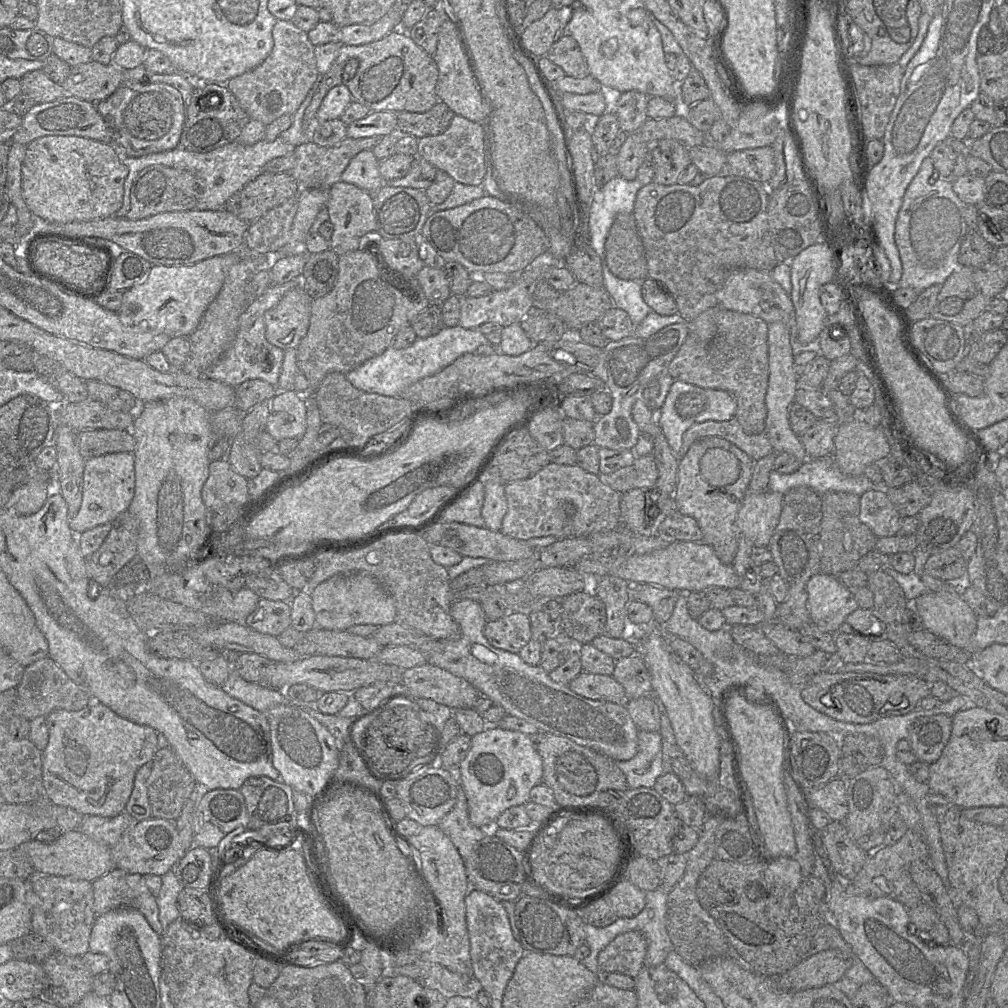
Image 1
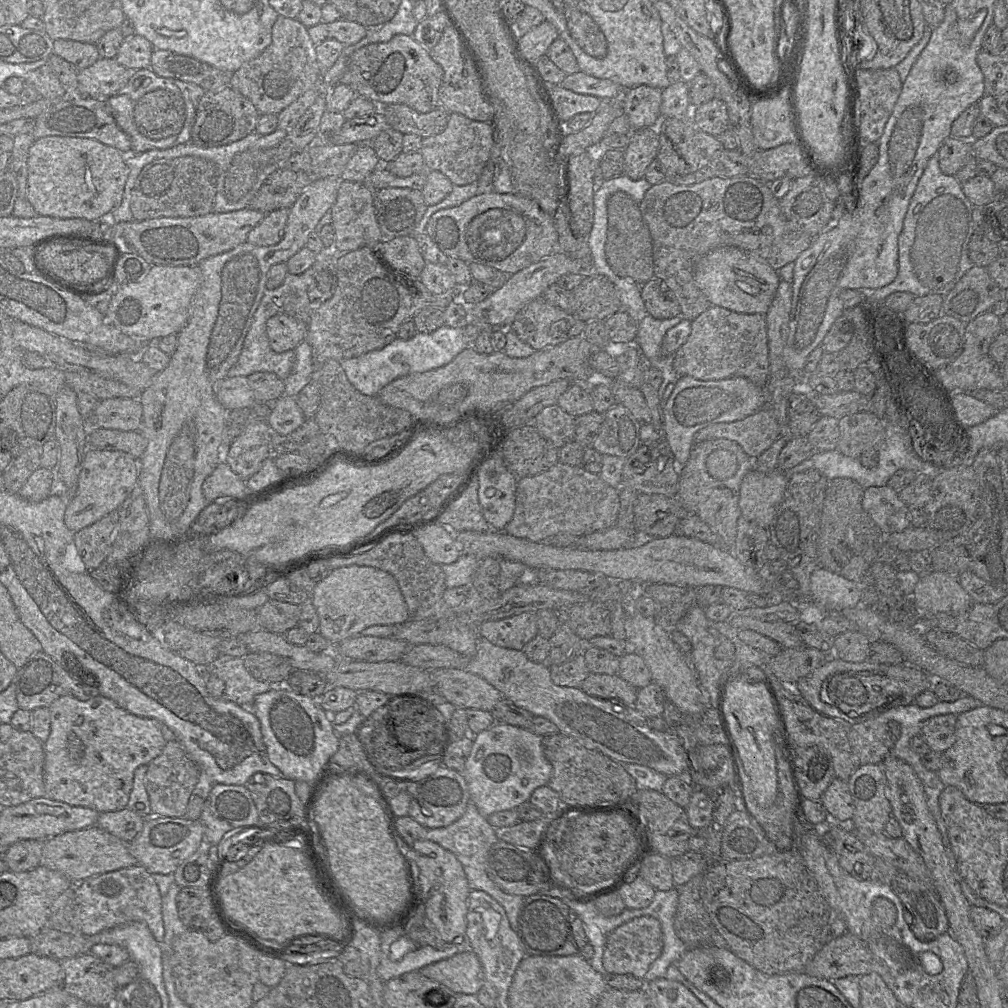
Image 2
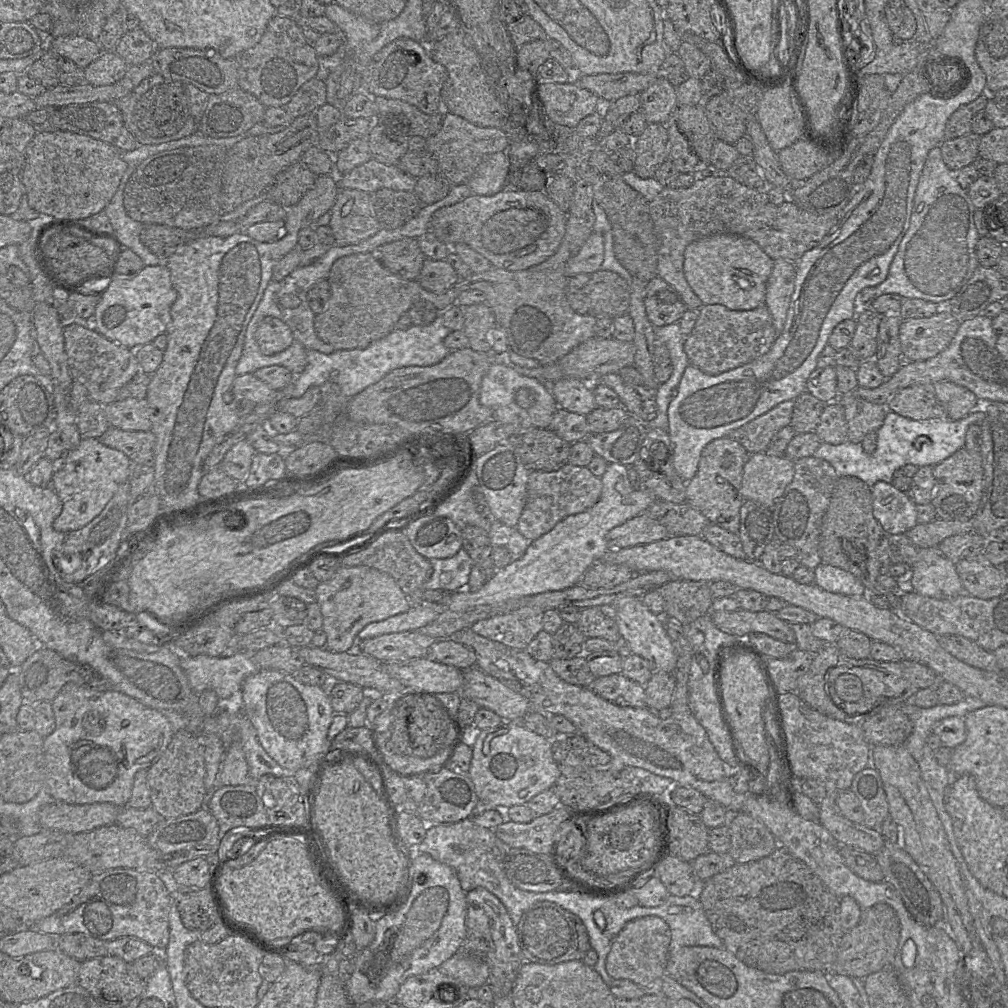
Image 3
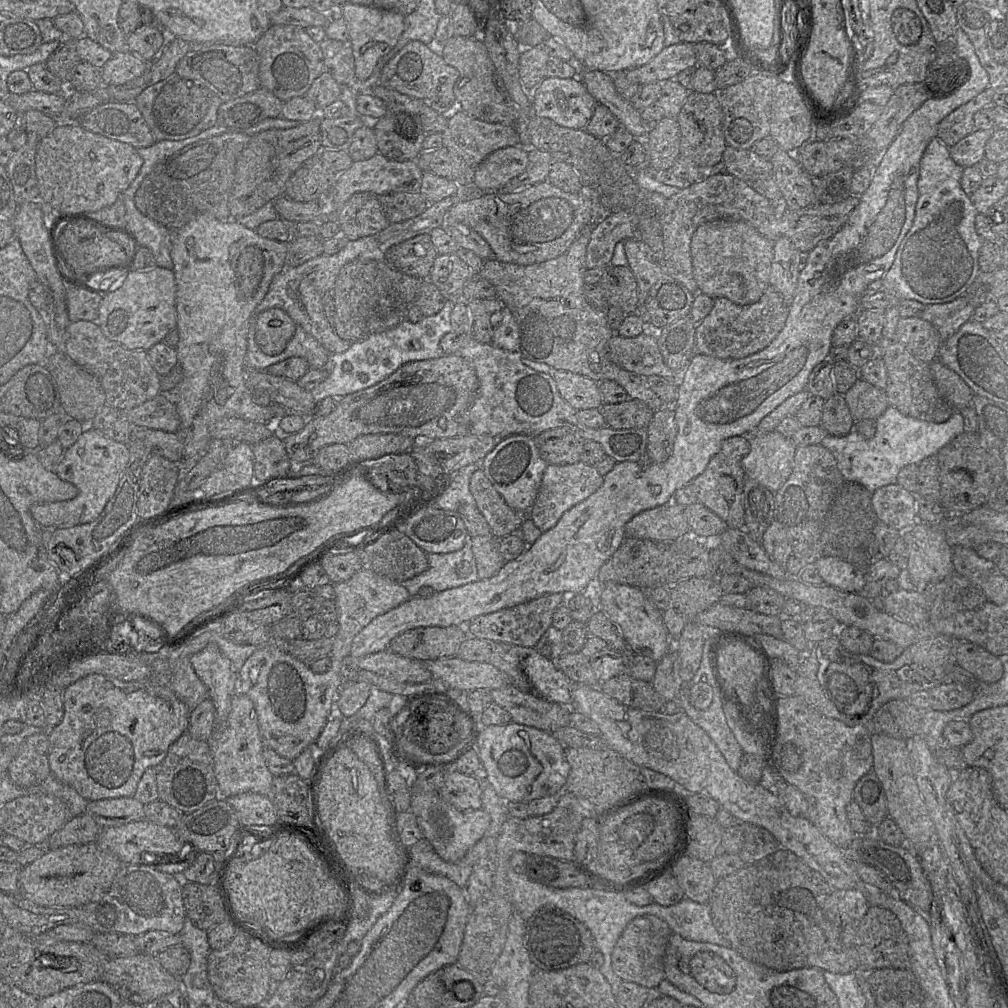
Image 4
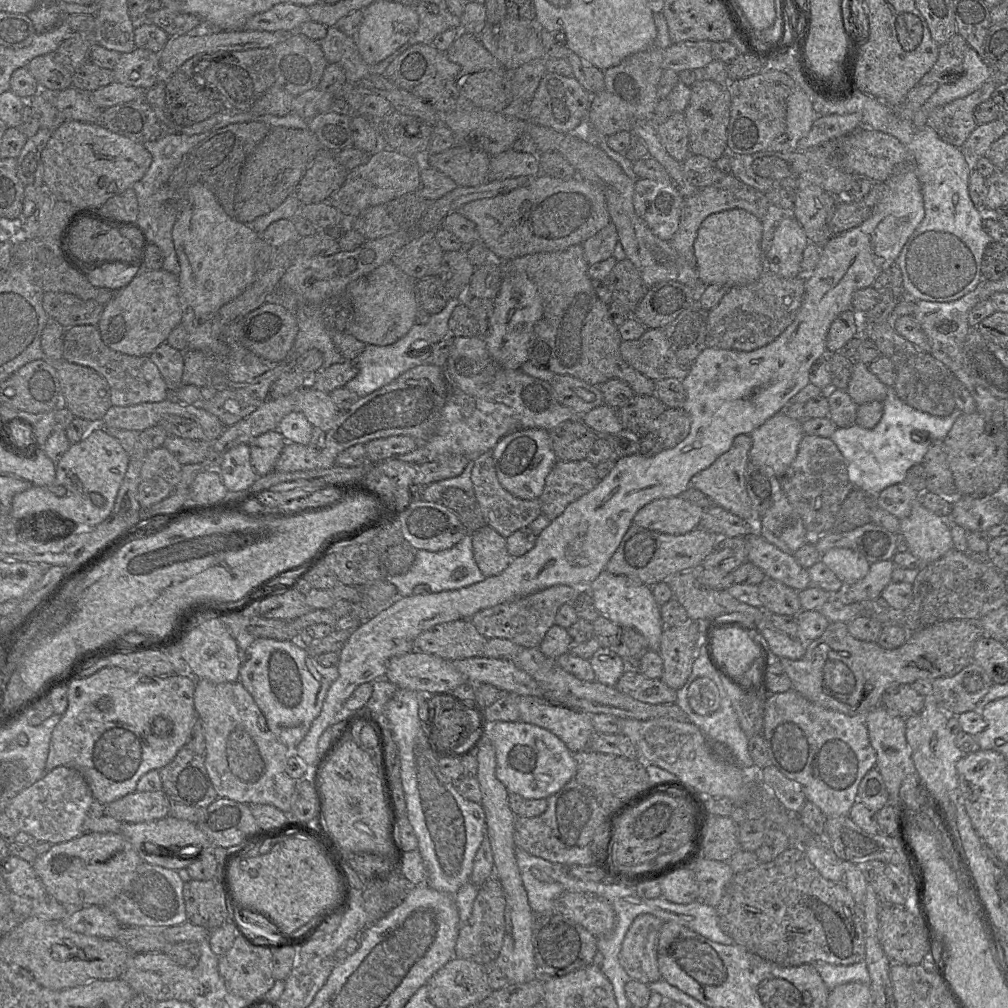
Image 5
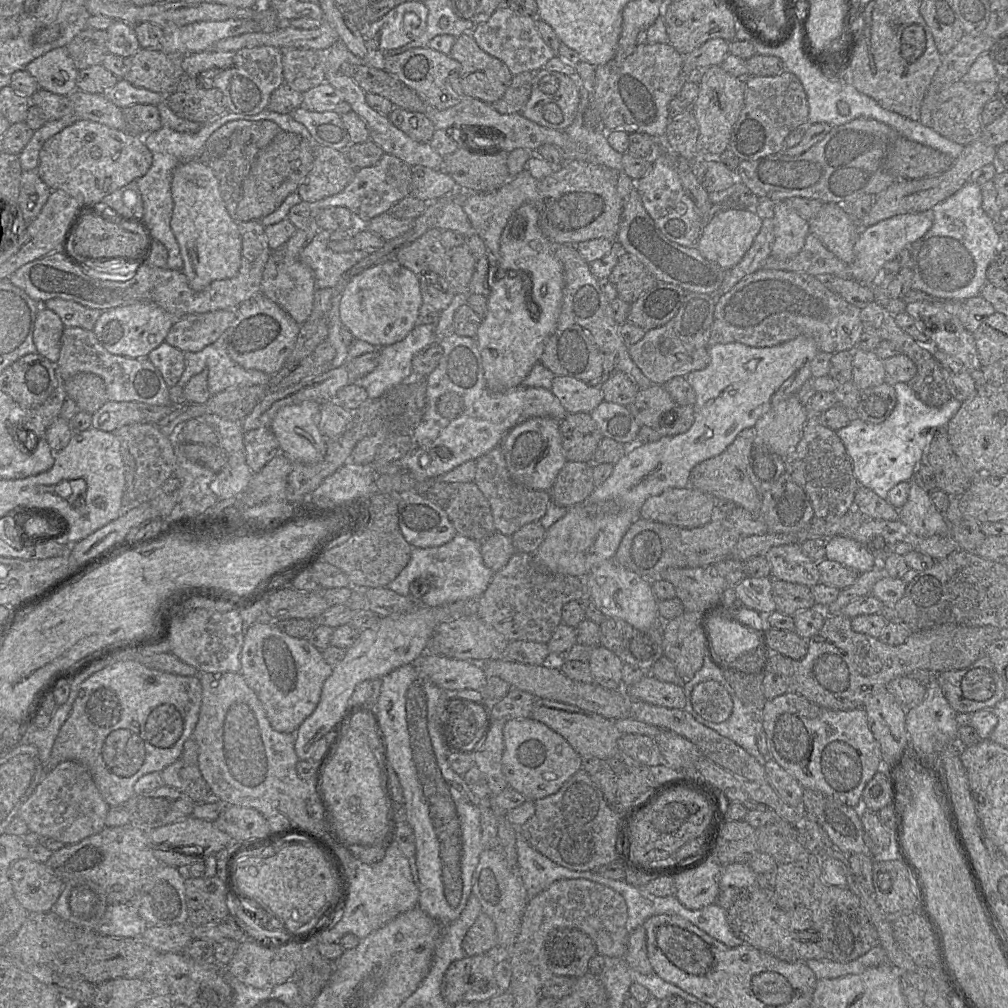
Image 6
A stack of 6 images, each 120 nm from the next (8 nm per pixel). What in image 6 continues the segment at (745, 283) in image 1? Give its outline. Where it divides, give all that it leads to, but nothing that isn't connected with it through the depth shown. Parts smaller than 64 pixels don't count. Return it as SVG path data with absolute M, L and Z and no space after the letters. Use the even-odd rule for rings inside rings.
M726 208L702 228L696 247L707 260L728 271L741 261L752 246L762 227L762 216L746 208Z

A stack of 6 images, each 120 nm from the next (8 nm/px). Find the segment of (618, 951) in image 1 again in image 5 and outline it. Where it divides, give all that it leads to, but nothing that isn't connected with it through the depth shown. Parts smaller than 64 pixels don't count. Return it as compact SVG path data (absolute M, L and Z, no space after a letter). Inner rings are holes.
M646 913L638 915L630 925L618 958L631 979L648 985L661 978L657 943L662 924L662 920Z

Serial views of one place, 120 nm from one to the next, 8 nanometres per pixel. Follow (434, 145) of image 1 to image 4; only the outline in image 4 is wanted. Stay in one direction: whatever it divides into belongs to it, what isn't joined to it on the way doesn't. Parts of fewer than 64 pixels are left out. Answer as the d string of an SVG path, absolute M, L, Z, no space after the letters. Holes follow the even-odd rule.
M458 111L447 119L447 126L441 135L443 147L470 167L476 167L489 154L500 148L520 145L519 135L513 127L501 123L487 123L470 117L463 111Z

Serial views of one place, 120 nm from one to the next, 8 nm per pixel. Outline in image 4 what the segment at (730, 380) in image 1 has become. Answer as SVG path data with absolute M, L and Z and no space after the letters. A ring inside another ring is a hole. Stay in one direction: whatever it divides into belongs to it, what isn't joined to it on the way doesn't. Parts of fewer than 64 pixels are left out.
M769 286L761 298L748 305L738 305L725 297L716 297L710 313L695 329L695 353L720 359L741 359L766 346L783 329L788 317L788 302Z

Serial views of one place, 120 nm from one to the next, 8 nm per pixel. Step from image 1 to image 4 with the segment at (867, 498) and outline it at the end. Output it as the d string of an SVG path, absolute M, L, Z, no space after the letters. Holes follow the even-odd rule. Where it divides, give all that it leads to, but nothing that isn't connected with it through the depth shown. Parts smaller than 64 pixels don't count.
M896 483L877 489L872 507L879 521L904 532L918 522L917 500L917 495Z

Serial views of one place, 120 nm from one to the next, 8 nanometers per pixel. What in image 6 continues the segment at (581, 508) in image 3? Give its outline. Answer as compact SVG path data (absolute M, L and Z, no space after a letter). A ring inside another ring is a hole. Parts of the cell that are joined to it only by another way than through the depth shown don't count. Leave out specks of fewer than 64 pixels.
M567 461L549 490L550 501L564 508L583 502L595 488L593 465Z

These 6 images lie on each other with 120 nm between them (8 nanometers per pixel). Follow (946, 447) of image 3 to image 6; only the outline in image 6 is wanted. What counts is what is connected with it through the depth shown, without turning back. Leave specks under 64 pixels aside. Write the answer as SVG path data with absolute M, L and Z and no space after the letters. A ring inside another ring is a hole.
M898 382L894 389L896 405L882 423L872 424L857 418L835 431L846 448L860 486L872 490L882 499L886 499L889 490L899 482L912 480L933 434L945 429L962 404L951 397L944 405L932 407L922 402L908 383Z

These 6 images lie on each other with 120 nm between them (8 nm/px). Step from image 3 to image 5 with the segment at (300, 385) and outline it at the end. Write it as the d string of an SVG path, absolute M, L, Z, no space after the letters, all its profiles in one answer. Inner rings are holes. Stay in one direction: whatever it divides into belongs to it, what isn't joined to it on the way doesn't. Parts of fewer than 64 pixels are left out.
M450 299L440 313L431 315L428 323L416 323L404 337L391 345L377 346L367 344L363 352L353 361L358 369L357 375L347 382L344 387L355 392L359 398L365 397L390 384L409 369L428 364L430 352L426 353L425 350L429 349L430 345L436 344L448 337L454 337L451 336L448 322L452 312L460 301L461 299Z

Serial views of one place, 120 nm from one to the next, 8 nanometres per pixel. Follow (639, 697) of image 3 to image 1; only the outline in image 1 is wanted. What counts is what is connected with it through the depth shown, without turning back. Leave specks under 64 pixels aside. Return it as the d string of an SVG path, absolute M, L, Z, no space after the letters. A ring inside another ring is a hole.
M582 671L568 687L576 694L591 700L609 701L624 707L630 701L624 687L613 676Z

